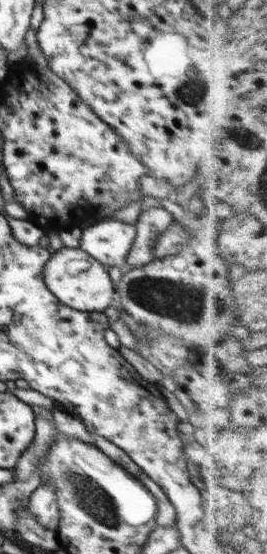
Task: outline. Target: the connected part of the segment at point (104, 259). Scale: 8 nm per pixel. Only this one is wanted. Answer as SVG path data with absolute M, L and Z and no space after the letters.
M115 219L93 221L82 229L79 247L103 266L126 267L125 258L136 238L135 226Z

